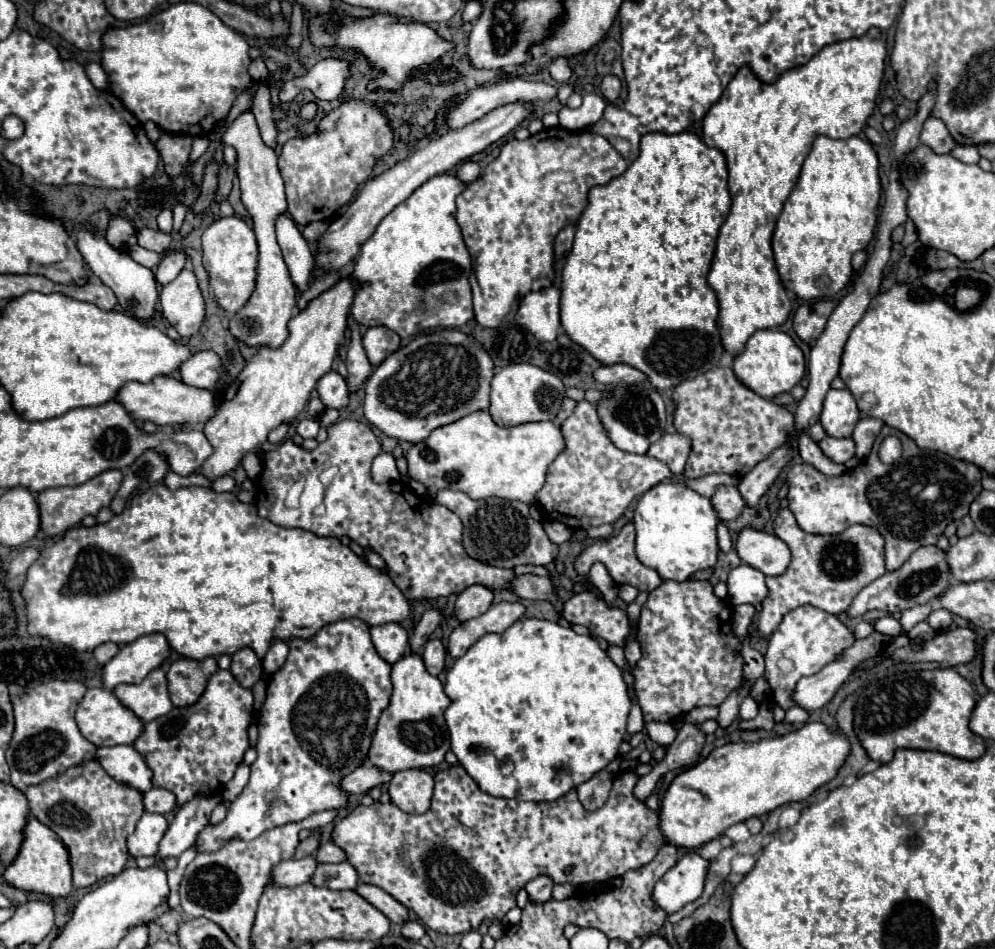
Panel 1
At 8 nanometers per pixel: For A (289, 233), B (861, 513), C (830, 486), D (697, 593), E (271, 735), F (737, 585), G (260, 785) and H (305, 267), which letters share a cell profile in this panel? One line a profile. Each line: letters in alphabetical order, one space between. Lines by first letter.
A H
B C
D
E G
F

